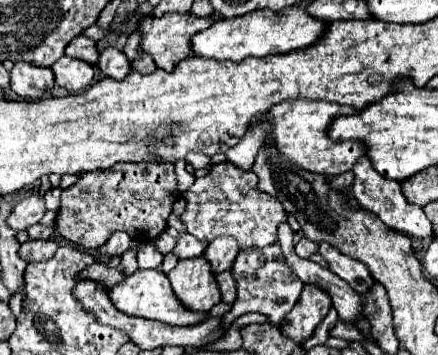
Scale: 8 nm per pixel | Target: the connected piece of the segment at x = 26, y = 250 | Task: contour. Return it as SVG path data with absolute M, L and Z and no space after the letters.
M26 241L20 245L20 257L28 263L32 261L48 261L58 249L58 243L56 241Z

